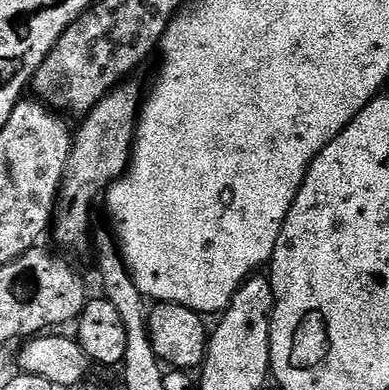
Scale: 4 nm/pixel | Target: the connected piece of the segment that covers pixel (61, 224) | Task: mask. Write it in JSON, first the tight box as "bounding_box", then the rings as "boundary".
{"bounding_box":[53,82,141,248],"boundary":[[[132,82],[116,86],[93,110],[82,117],[83,125],[74,133],[71,157],[63,172],[63,183],[53,207],[53,232],[63,248],[88,247],[87,223],[91,220],[91,206],[101,193],[110,188],[131,163],[131,147],[135,144],[135,125],[139,123],[141,95]]]}

